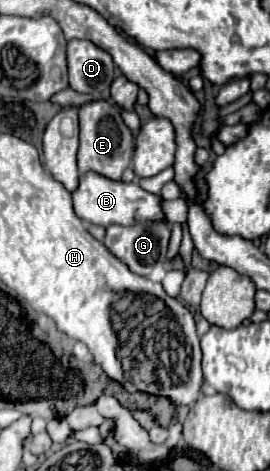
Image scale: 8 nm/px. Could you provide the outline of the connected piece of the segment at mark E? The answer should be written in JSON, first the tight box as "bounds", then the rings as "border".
{"bounds":[77,100,133,180],"border":[[[91,100],[81,104],[79,108],[79,154],[77,164],[79,172],[85,174],[89,170],[99,172],[111,180],[121,180],[123,170],[131,164],[133,154],[133,136],[125,126],[119,108],[107,100]]]}

